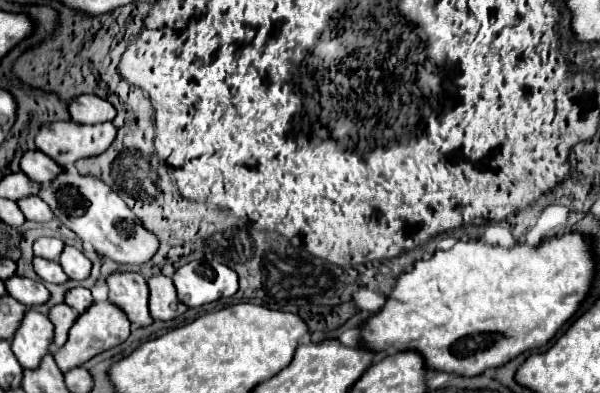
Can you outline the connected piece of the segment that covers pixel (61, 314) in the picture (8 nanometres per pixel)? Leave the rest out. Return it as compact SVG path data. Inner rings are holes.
M61 303L61 305L55 305L51 311L49 311L49 319L51 323L55 325L55 347L61 349L63 343L67 343L67 333L71 329L71 325L75 323L75 317L79 313L75 313L75 309L71 309L69 305Z

